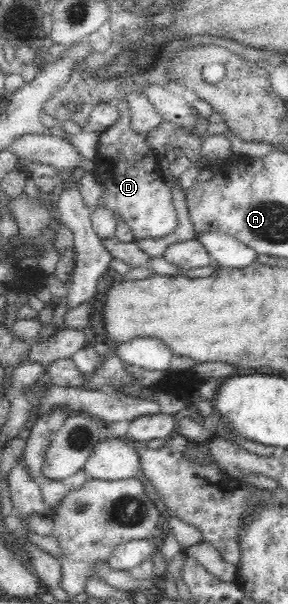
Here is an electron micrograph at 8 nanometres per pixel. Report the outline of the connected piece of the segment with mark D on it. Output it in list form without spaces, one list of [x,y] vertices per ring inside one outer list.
[[[120,98],[116,103],[119,118],[100,134],[97,157],[90,165],[104,188],[100,203],[109,207],[115,216],[125,219],[134,240],[167,236],[181,222],[171,189],[164,183],[158,157],[149,147],[147,134],[137,134],[131,128],[126,99]]]

